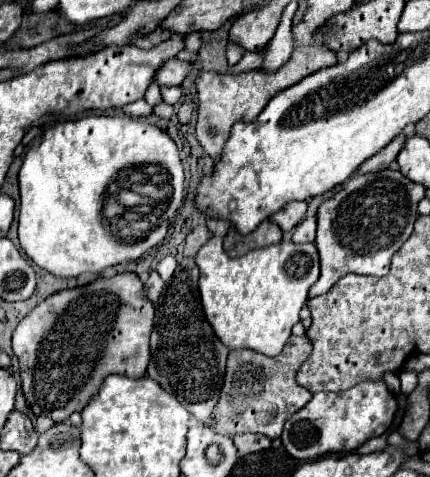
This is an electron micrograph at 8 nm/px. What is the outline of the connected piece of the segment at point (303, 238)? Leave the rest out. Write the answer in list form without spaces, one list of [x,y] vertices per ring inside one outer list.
[[[304,218],[292,234],[292,242],[314,242],[316,238],[316,218]]]

